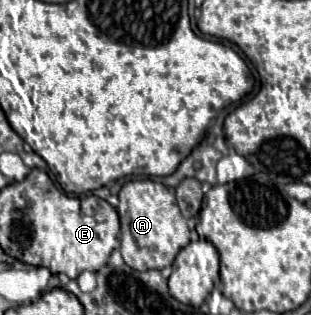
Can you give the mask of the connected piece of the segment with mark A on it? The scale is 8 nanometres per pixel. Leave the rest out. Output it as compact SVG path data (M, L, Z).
M136 179L124 183L118 197L120 253L126 265L136 271L170 267L178 251L190 241L190 229L176 205L174 191L152 179Z

